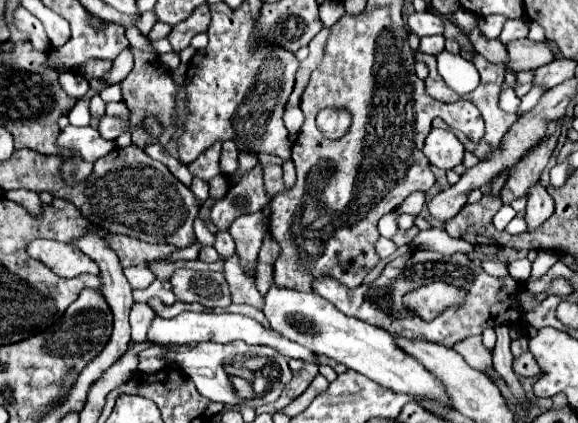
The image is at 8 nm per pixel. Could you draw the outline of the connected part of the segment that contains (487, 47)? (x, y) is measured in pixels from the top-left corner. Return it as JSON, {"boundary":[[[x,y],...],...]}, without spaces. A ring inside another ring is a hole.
{"boundary":[[[474,28],[468,38],[470,38],[470,42],[474,44],[476,52],[482,54],[488,62],[494,62],[494,64],[500,64],[500,62],[502,62],[502,64],[508,68],[508,62],[510,62],[508,50],[506,50],[506,46],[504,46],[500,40],[488,40],[488,38],[480,36],[480,34],[478,34],[478,28]]]}

